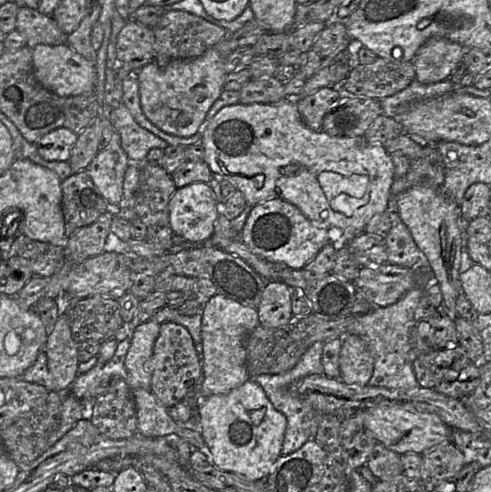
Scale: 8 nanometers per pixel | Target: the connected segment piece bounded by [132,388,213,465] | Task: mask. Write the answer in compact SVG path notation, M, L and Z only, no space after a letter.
M151 389L132 390L137 412L137 435L147 438L176 436L186 440L191 447L203 453L209 465L213 456L200 433L186 428L184 423L175 422L168 413L168 408L154 395Z

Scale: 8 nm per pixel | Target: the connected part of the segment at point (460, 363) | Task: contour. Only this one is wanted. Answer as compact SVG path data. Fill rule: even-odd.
M461 345L421 353L413 361L413 370L419 386L434 389L442 381L455 380L471 363Z

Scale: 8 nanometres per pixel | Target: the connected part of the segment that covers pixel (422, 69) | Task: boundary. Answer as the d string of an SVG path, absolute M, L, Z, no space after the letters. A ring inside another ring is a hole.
M430 38L413 59L415 80L421 84L432 84L449 79L461 63L465 51L460 44L446 38Z

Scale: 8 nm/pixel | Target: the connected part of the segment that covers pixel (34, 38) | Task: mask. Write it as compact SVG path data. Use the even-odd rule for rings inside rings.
M23 4L18 10L15 29L25 36L26 45L31 48L39 44L66 44L68 36L51 15L45 15Z

